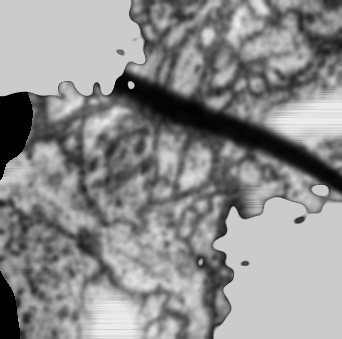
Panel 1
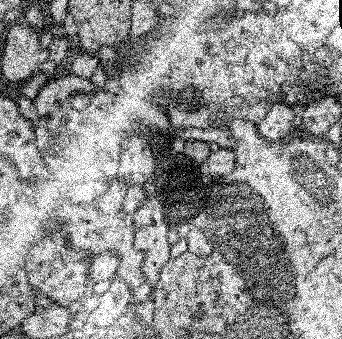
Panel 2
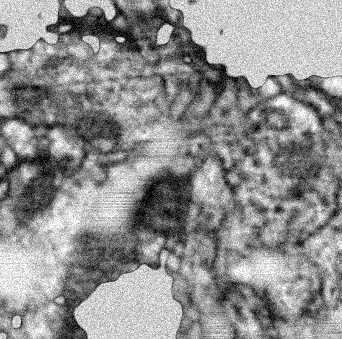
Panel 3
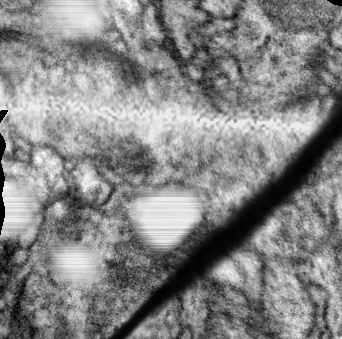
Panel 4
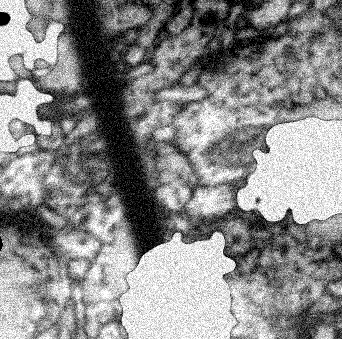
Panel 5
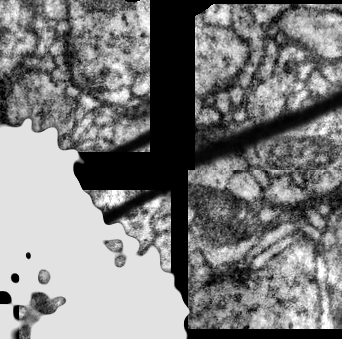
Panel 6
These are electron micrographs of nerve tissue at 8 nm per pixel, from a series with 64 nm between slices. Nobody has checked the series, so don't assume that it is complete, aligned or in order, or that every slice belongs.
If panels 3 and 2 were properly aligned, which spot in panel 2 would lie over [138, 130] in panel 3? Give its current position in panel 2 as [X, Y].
[204, 116]

